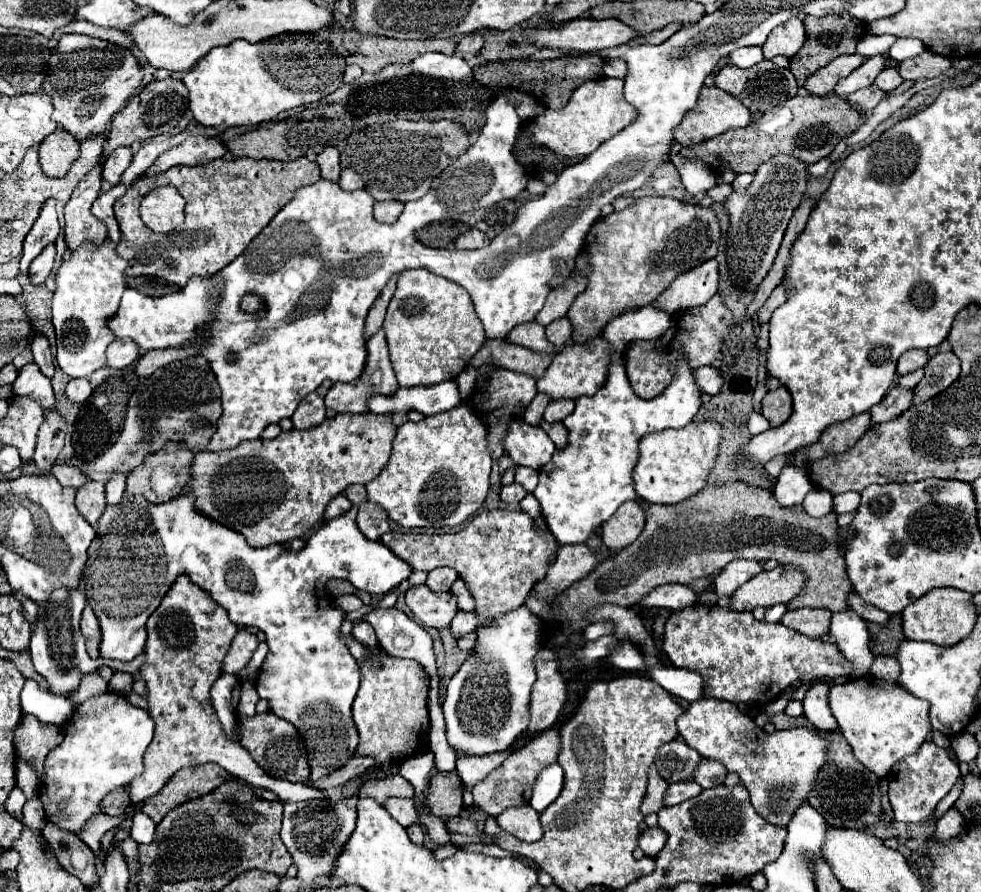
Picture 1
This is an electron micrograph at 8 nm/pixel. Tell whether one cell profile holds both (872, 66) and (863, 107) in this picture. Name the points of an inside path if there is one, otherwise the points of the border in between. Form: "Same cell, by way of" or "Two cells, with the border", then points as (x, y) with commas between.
Two cells, with the border (848, 95), (851, 95), (852, 93), (855, 93), (856, 91), (869, 87), (873, 84)

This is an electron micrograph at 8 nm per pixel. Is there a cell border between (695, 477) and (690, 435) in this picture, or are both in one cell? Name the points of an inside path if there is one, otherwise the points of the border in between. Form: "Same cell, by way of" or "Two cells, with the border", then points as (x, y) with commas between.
Same cell, by way of (695, 456)

